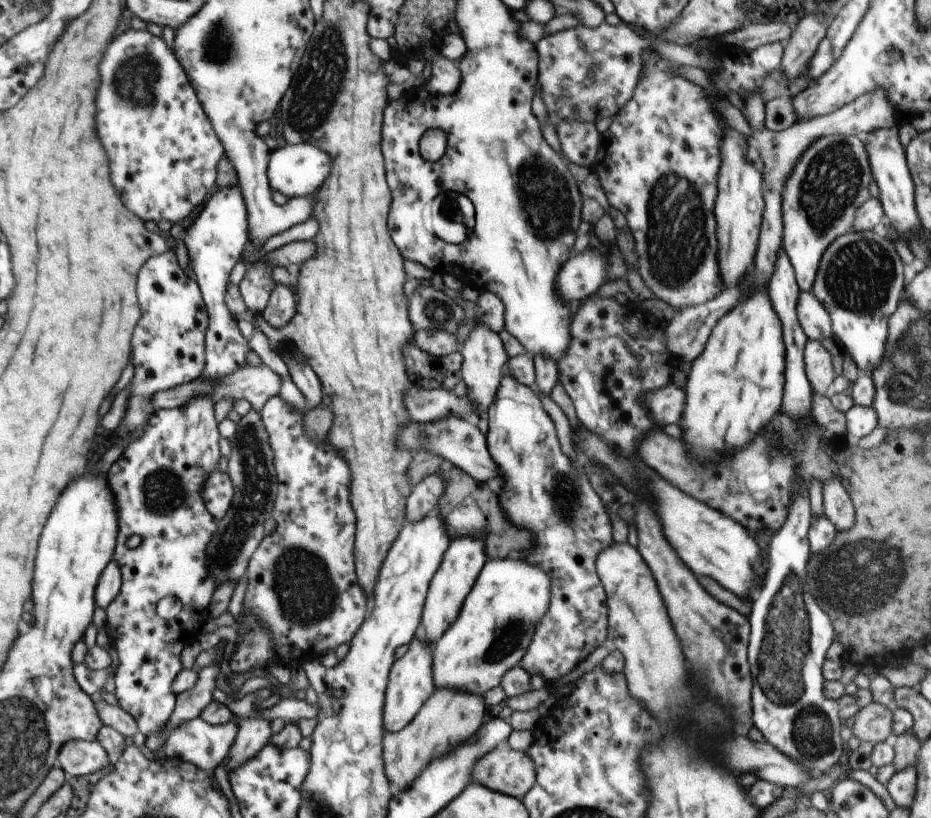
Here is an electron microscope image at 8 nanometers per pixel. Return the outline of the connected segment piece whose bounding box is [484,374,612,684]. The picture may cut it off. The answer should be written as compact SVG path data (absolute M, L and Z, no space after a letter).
M505 374L500 382L500 388L496 392L496 398L490 404L484 417L487 417L489 424L486 440L490 456L494 464L500 468L500 474L506 478L506 484L508 484L502 494L502 506L508 512L506 516L516 526L530 528L536 534L536 538L538 538L536 544L540 544L540 546L532 548L530 552L524 552L524 556L532 566L540 566L552 580L550 608L538 622L534 636L532 636L522 660L518 662L518 666L524 668L531 677L542 675L546 684L555 683L558 677L562 678L562 676L570 674L599 646L608 643L607 596L598 572L596 572L596 560L598 560L598 554L602 550L606 550L606 544L612 542L610 520L606 516L600 496L590 486L582 466L570 462L560 452L560 442L558 442L554 422L548 416L534 388L524 386L518 380L514 380L512 376Z

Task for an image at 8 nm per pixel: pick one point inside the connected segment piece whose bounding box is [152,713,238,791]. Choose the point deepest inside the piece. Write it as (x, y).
(196, 741)

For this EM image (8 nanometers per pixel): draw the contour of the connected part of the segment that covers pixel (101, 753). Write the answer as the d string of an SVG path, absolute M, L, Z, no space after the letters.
M70 740L61 748L59 766L68 777L88 776L108 764L108 754L98 741Z

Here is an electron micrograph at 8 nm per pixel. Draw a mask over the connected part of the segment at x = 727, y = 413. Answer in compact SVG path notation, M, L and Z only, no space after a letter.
M750 284L748 296L718 320L702 354L690 366L688 404L680 424L694 456L716 460L722 448L726 452L742 448L781 411L785 356L782 323L772 308L768 289Z

